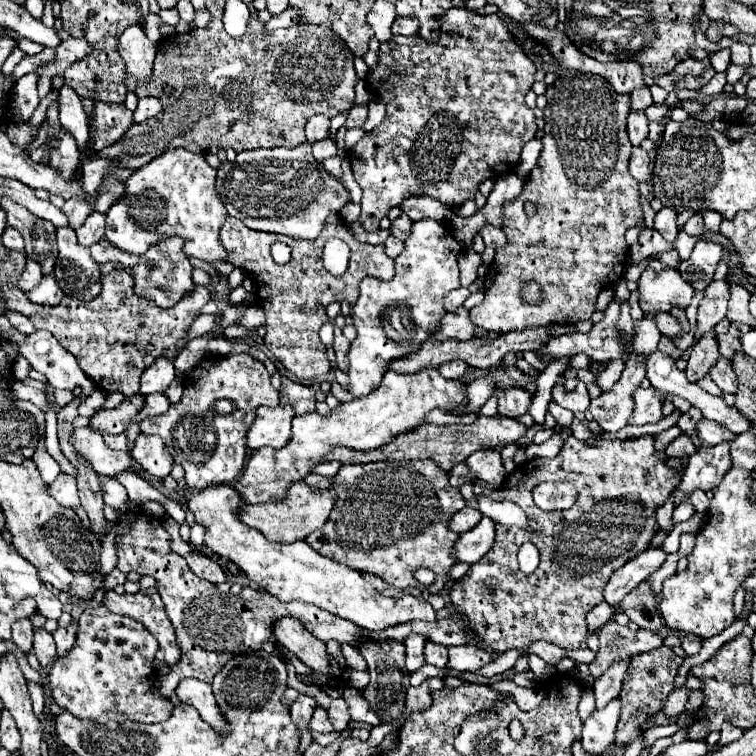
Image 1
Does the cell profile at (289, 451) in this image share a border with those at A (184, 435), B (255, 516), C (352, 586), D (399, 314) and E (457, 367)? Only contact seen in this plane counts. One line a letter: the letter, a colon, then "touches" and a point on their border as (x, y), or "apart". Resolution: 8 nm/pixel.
A: touches (242, 469)
B: touches (272, 500)
C: touches (237, 492)
D: touches (374, 390)
E: touches (447, 377)

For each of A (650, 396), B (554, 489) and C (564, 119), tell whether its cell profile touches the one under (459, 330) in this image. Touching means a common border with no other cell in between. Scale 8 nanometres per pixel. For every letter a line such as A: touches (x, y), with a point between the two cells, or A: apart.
A: apart
B: apart
C: touches (472, 322)

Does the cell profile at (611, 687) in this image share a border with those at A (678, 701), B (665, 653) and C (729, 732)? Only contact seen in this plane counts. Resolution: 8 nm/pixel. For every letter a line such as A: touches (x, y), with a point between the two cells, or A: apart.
A: apart
B: touches (623, 677)
C: apart

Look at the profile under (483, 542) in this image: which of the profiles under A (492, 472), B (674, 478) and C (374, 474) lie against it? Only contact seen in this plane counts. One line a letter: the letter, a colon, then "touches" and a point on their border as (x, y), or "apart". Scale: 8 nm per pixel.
A: apart
B: touches (490, 548)
C: touches (454, 548)

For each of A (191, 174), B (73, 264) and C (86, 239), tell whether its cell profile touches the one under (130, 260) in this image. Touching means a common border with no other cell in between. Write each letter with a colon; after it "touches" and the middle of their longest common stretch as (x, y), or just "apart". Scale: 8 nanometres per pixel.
A: touches (121, 247)
B: touches (92, 256)
C: touches (97, 241)

